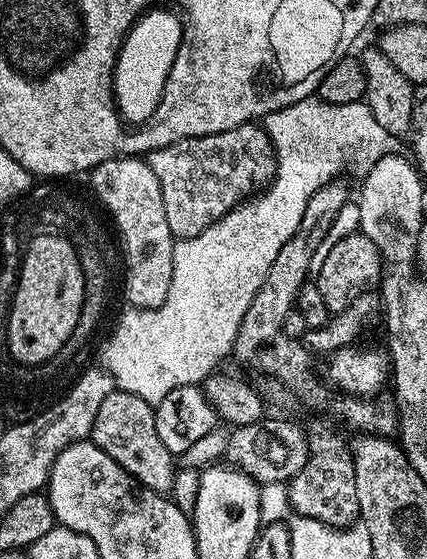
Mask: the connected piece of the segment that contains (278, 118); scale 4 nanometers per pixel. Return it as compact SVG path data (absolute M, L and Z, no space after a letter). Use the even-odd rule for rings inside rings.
M320 98L300 100L278 112L269 113L264 117L263 127L277 154L277 174L262 191L266 192L237 205L197 236L178 239L173 246L171 288L167 290L165 301L158 308L130 307L129 312L122 311L115 327L109 332L105 340L103 367L113 375L113 383L120 391L135 394L143 398L143 402L156 406L167 398L167 394L171 394L171 390L188 384L200 385L213 375L220 365L217 363L233 352L243 314L247 314L251 298L255 298L259 286L263 286L263 278L267 278L267 270L271 270L275 254L283 250L283 242L287 242L287 238L291 238L299 227L299 218L303 218L303 210L307 210L311 194L324 184L334 183L344 168L364 173L379 157L390 151L389 133L379 126L379 122L375 122L375 116L364 102L328 104Z

